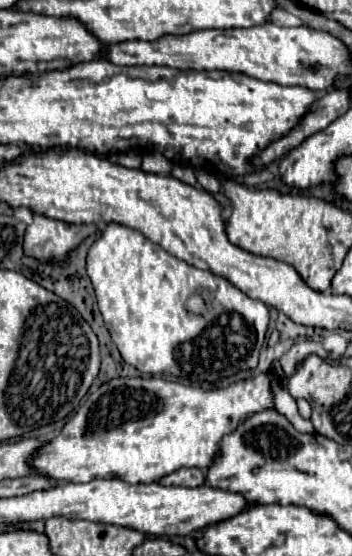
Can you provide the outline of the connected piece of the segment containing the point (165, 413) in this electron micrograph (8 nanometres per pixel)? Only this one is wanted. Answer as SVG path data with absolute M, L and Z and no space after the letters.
M266 373L214 391L158 377L120 377L94 391L62 431L46 441L42 451L30 459L30 467L34 467L36 475L46 475L54 481L88 483L92 479L122 479L126 483L154 483L180 467L210 467L212 459L218 455L220 437L232 433L246 417L272 407L270 381Z

